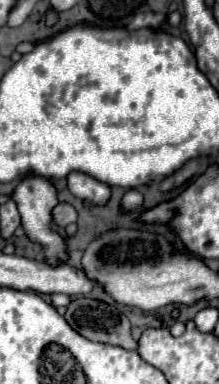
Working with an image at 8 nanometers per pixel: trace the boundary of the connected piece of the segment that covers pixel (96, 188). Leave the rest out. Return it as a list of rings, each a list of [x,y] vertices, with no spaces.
[[[71,173],[67,177],[67,183],[69,183],[69,191],[91,203],[91,205],[105,205],[111,197],[111,187],[105,185],[105,183],[99,183],[97,179],[91,179],[89,175],[83,175],[83,173]]]

